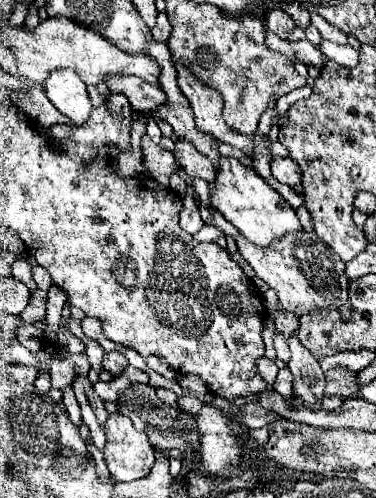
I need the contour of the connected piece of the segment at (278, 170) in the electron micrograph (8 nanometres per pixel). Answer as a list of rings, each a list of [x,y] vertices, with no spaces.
[[[274,156],[272,174],[276,176],[278,182],[288,186],[300,184],[300,178],[302,178],[302,170],[298,168],[298,164],[292,158],[282,158],[282,156]]]

